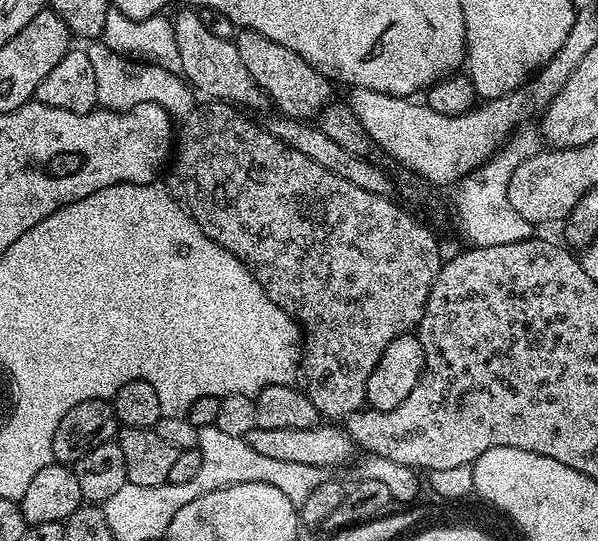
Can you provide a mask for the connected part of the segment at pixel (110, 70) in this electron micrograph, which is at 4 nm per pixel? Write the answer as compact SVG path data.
M95 41L86 48L89 62L93 64L93 73L97 77L98 106L109 111L128 111L139 103L160 103L161 106L171 109L174 103L186 108L186 95L189 84L174 71L166 71L152 63L141 63L119 55L109 49L106 42Z

